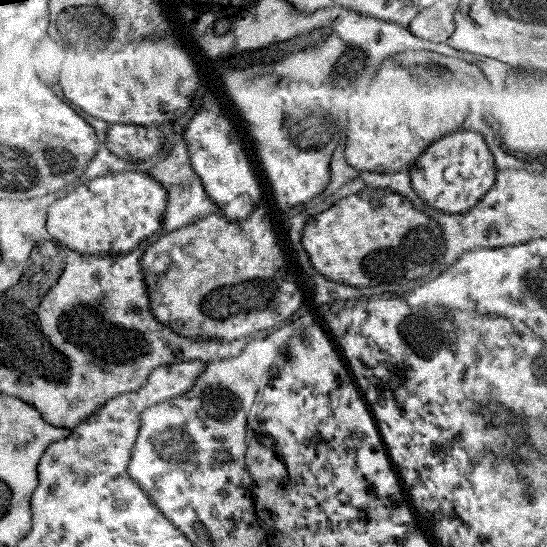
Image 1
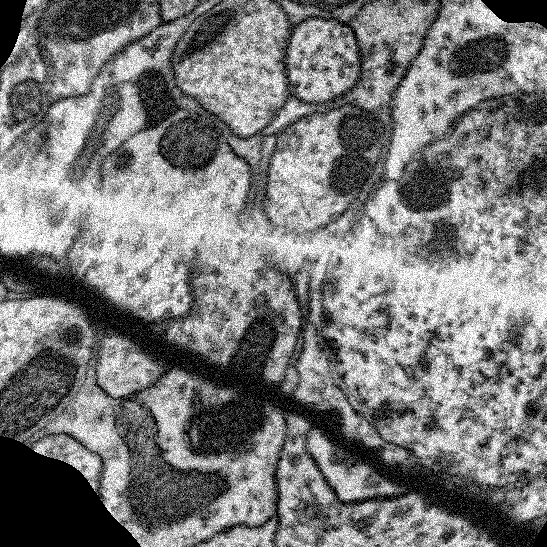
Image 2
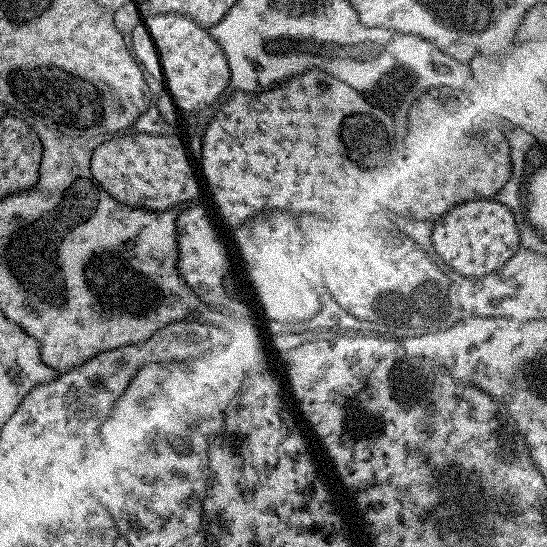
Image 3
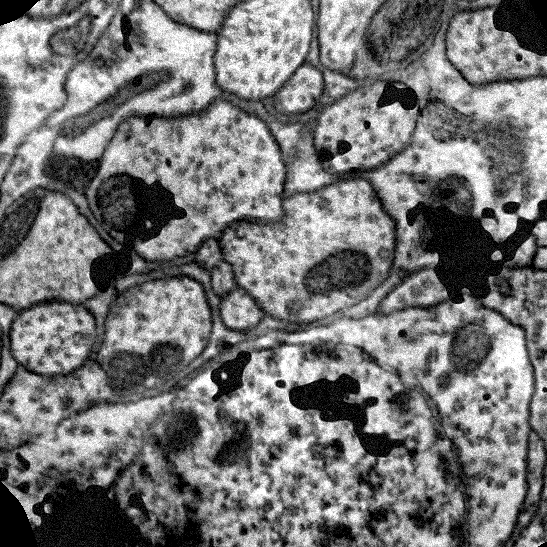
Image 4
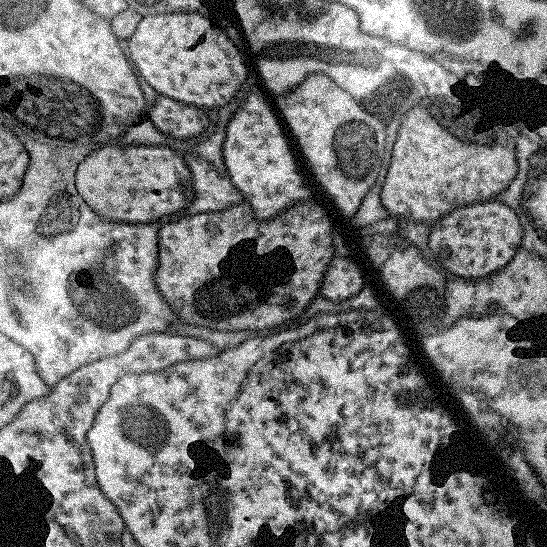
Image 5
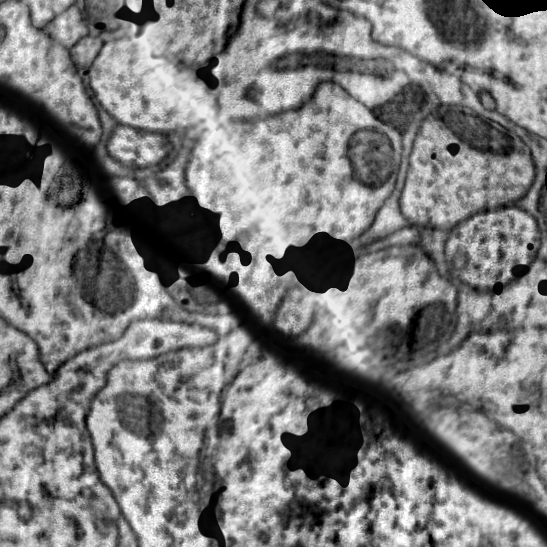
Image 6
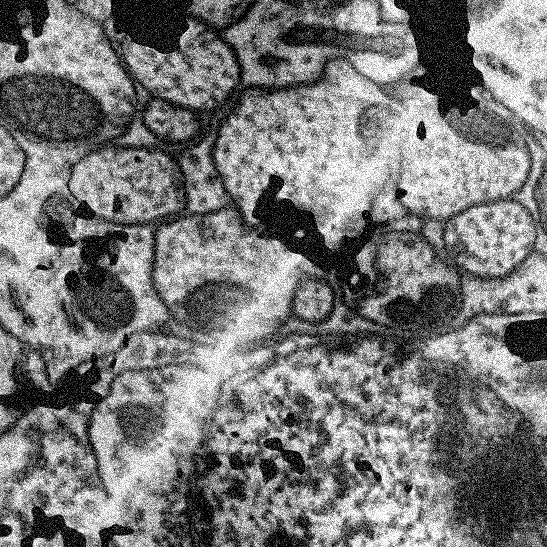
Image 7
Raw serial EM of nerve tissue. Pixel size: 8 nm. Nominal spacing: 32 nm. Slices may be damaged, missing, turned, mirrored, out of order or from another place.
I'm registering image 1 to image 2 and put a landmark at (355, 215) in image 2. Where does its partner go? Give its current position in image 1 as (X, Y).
(358, 298)

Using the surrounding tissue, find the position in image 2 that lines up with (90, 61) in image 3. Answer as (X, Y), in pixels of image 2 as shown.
(17, 343)

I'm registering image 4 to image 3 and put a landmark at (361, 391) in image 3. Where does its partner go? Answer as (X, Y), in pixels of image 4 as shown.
(227, 418)

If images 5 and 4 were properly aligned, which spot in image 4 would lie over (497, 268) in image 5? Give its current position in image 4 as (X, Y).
(49, 374)

